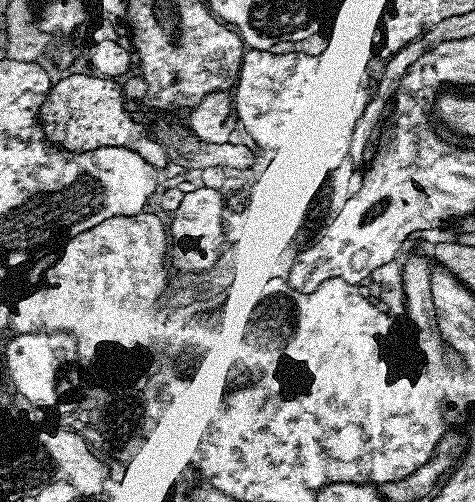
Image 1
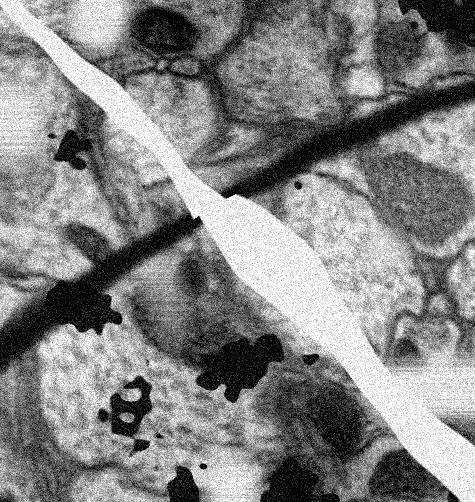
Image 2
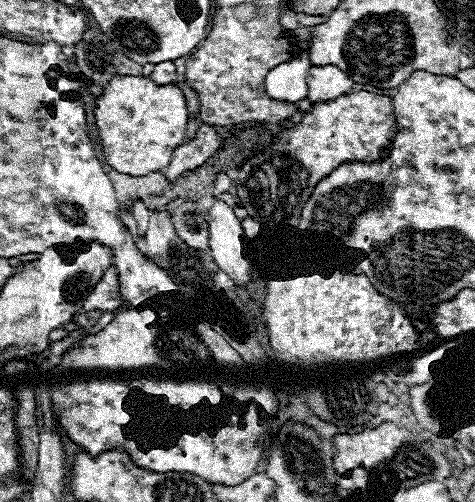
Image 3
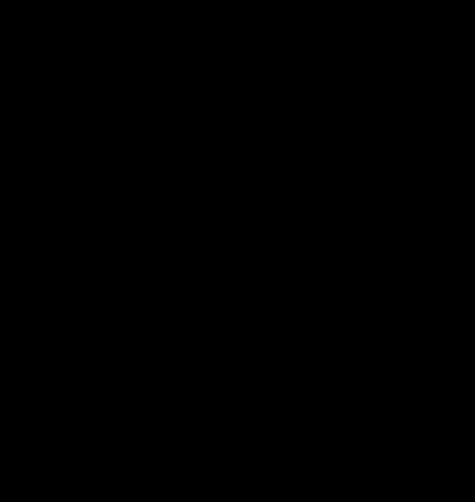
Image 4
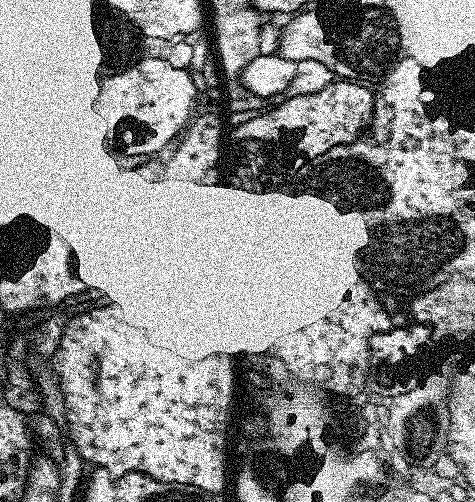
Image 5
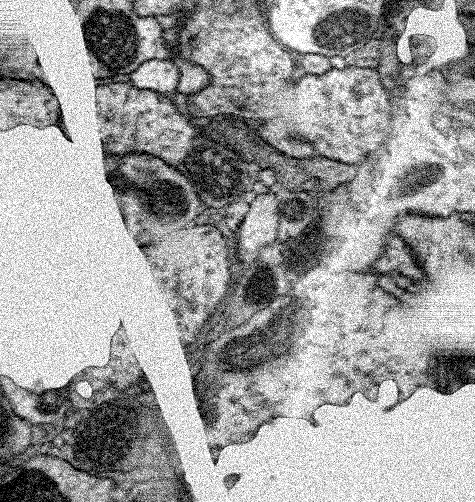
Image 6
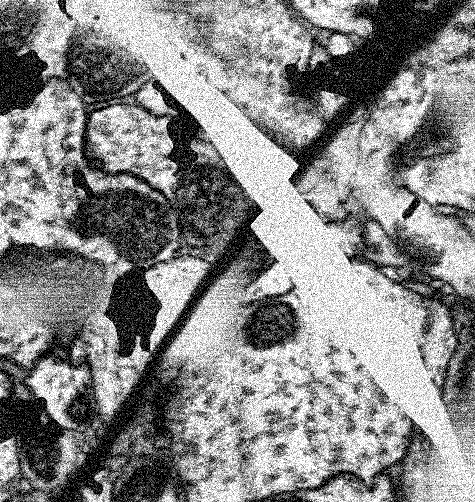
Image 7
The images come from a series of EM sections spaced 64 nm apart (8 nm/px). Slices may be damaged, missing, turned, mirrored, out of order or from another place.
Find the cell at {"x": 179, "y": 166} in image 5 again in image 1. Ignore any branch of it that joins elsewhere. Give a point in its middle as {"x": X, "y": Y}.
{"x": 209, "y": 120}

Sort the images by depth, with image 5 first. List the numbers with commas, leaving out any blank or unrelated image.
5, 7, 3, 6, 2, 1

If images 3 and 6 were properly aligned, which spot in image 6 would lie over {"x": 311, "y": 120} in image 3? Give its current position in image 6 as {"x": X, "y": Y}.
{"x": 176, "y": 112}

